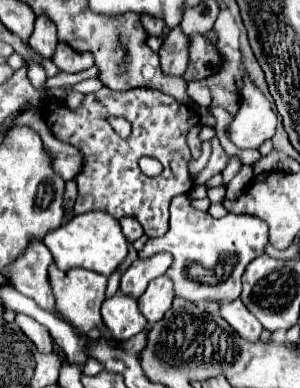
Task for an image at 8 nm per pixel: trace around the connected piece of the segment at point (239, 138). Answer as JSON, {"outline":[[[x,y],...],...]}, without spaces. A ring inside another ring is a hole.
{"outline":[[[245,78],[241,90],[241,106],[231,126],[231,142],[237,148],[259,148],[267,138],[273,138],[277,116],[269,100]]]}

